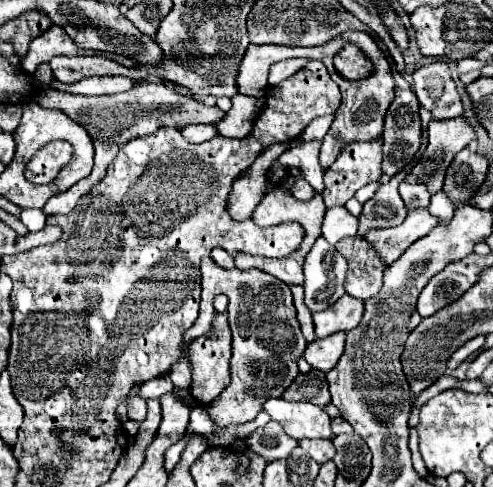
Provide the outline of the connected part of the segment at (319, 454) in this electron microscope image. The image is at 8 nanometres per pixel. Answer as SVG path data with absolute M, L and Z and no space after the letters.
M302 439L302 441L300 441L300 447L302 447L318 465L330 461L330 459L334 457L334 453L336 453L336 449L334 449L334 445L332 445L330 439Z

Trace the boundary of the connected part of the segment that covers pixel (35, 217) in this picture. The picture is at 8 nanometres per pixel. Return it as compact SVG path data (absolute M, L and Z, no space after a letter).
M26 209L22 211L20 219L28 227L28 231L40 231L46 225L46 215L42 213L42 209Z

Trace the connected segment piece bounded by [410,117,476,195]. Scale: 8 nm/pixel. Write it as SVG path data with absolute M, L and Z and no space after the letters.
M454 117L446 121L428 123L428 147L422 153L422 159L410 171L420 183L434 191L440 191L444 185L446 169L450 167L454 155L462 151L472 139L474 131L464 117Z

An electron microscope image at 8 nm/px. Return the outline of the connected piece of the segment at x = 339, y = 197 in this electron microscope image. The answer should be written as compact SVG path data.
M368 141L368 143L350 143L350 147L346 147L346 151L342 151L342 155L338 155L338 159L334 161L332 167L328 167L324 171L324 203L326 207L336 207L336 205L344 205L348 199L352 199L352 195L368 185L368 183L378 183L382 177L382 141Z

